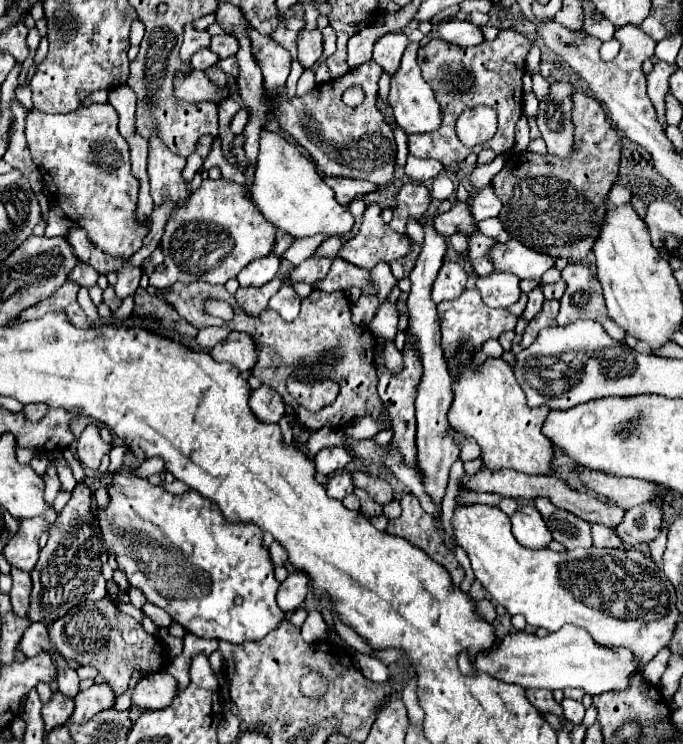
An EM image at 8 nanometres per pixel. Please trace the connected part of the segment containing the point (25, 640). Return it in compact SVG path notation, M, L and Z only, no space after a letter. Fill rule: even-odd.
M30 624L26 628L26 632L22 634L18 646L16 646L22 654L26 656L36 656L42 650L50 648L50 638L48 638L48 630L42 630L40 624Z

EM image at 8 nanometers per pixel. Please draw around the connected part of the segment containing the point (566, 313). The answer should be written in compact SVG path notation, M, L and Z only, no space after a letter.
M568 264L562 270L562 278L566 280L568 288L560 300L560 312L556 316L558 326L566 326L580 318L596 320L604 326L608 336L622 342L626 332L608 316L604 306L604 296L600 282L584 264Z

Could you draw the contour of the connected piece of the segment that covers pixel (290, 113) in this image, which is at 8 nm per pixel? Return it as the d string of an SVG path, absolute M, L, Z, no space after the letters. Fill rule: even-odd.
M370 60L366 64L360 64L358 68L352 68L346 76L336 78L334 84L326 82L320 88L314 88L312 92L294 98L288 98L286 88L280 88L280 92L268 94L268 102L276 102L272 104L272 112L280 128L310 152L322 174L368 180L376 186L384 186L394 176L396 142L394 132L376 108L380 76L382 68L374 60ZM354 84L364 88L366 98L360 106L352 108L342 102L342 94L348 86Z

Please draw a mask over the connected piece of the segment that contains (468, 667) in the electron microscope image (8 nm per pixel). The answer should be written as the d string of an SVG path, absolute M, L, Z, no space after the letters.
M566 624L558 632L552 632L544 638L526 632L510 632L504 640L498 642L490 652L480 654L474 662L468 660L466 654L460 654L458 666L464 674L474 670L488 672L502 682L518 684L522 688L546 688L546 690L564 690L564 688L582 688L592 696L600 696L610 690L624 690L628 680L640 672L640 664L628 648L604 648L584 632L584 628L576 628Z

